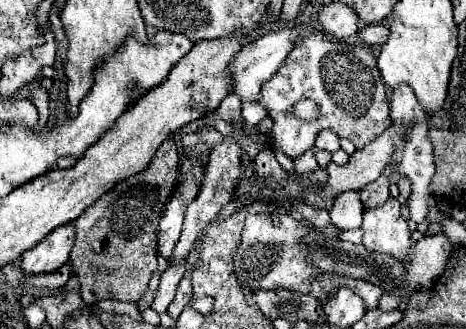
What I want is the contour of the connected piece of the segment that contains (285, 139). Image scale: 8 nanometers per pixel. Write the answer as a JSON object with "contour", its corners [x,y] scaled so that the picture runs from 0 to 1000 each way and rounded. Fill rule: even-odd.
{"contour":[[[667,91],[663,109],[629,146],[629,170],[620,170],[594,225],[564,255],[556,316],[586,365],[586,395],[577,407],[582,444],[620,480],[637,480],[659,450],[672,450],[680,407],[697,389],[715,395],[727,419],[753,426],[766,456],[783,450],[835,389],[835,310],[800,146],[779,128],[758,128],[758,116],[745,128],[715,128],[689,91]],[[642,298],[680,304],[689,316],[689,365],[676,365],[676,377],[629,365],[629,316]]]}

